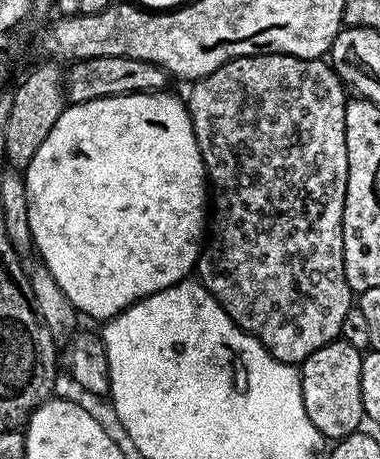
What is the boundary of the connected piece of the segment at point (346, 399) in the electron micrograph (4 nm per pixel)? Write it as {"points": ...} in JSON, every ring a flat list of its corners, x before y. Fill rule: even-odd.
{"points":[[335,340,312,352,300,364,304,412,316,424,323,439,343,438,356,433,363,425,364,415,358,410,358,401,362,399,363,357,363,351,352,348,352,344]]}

